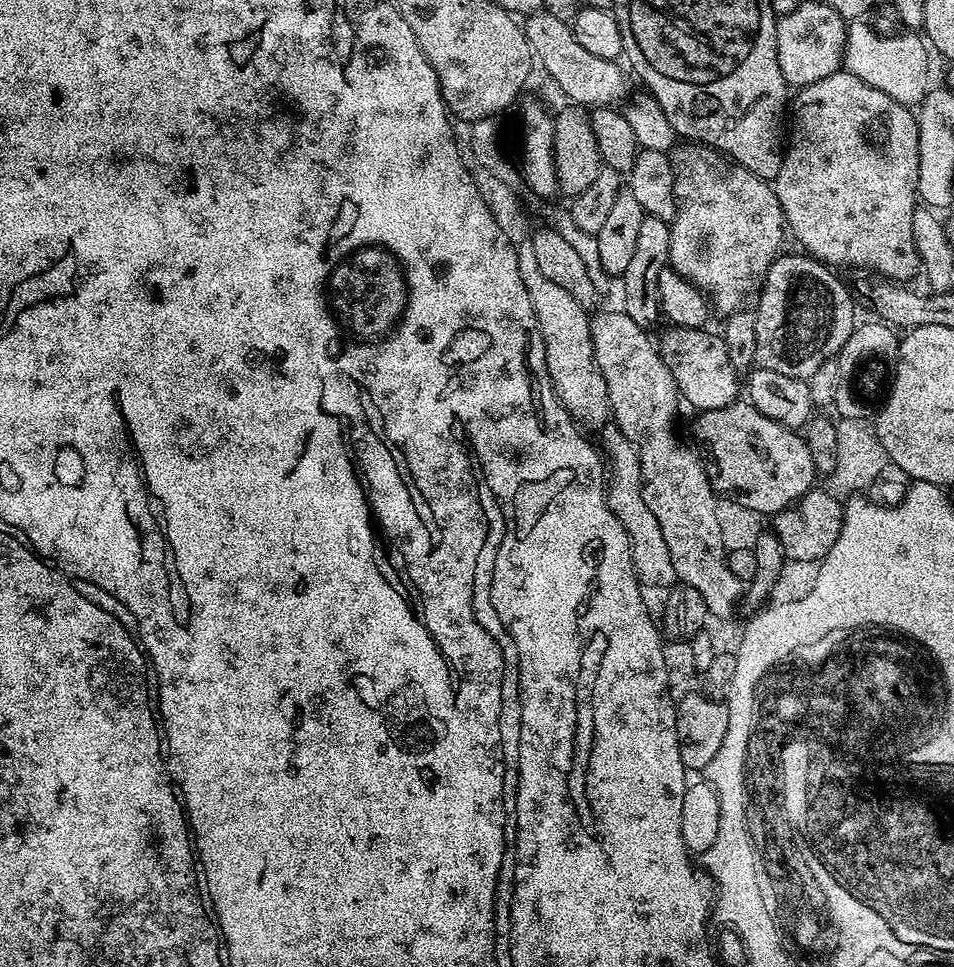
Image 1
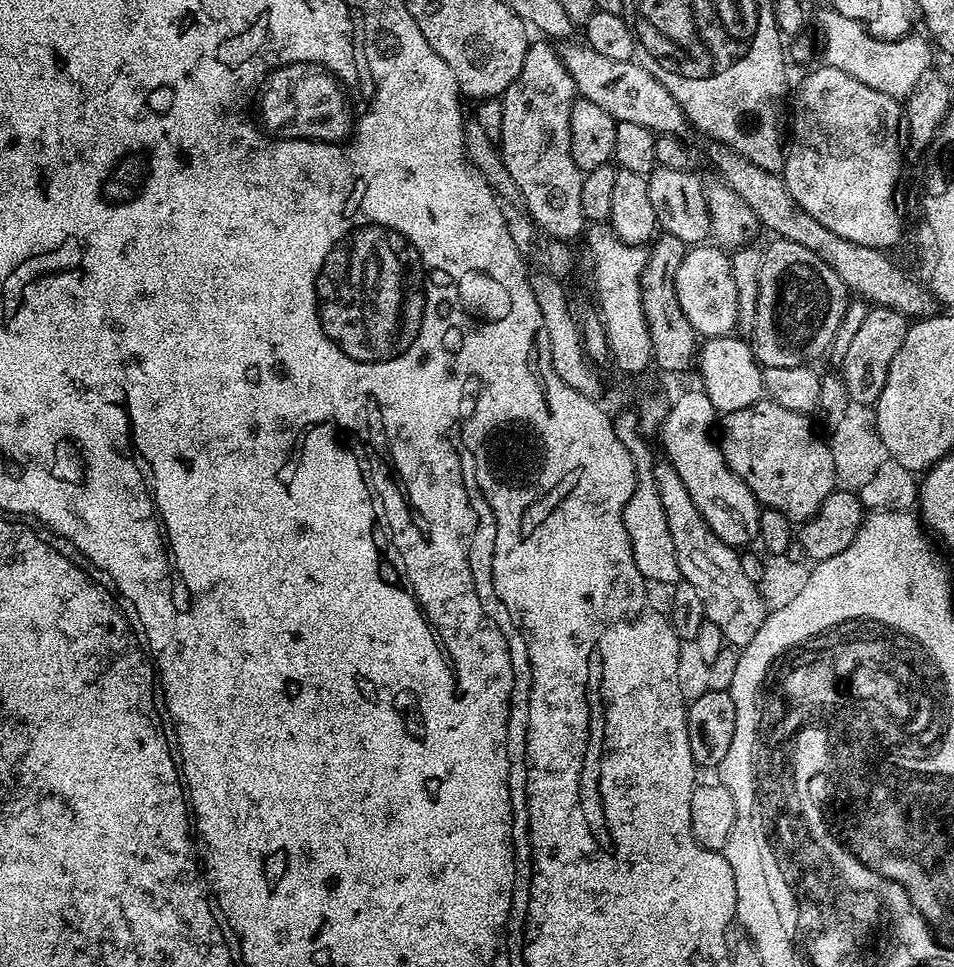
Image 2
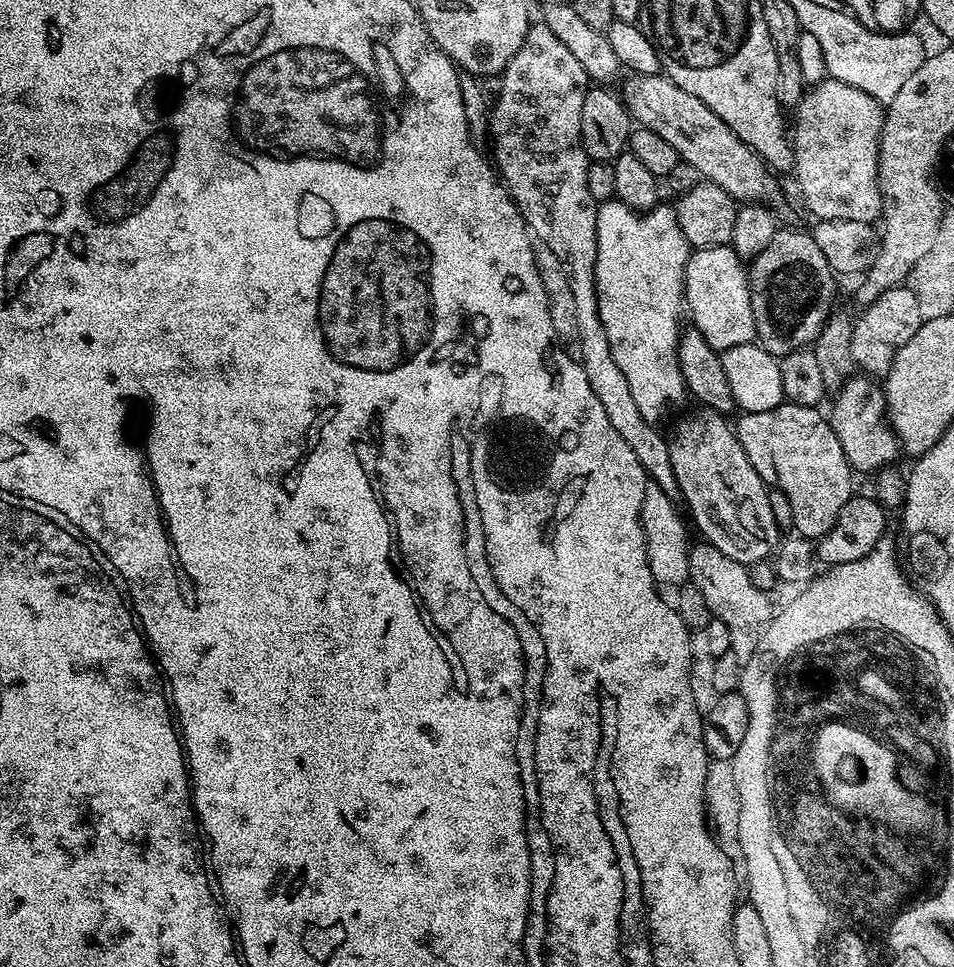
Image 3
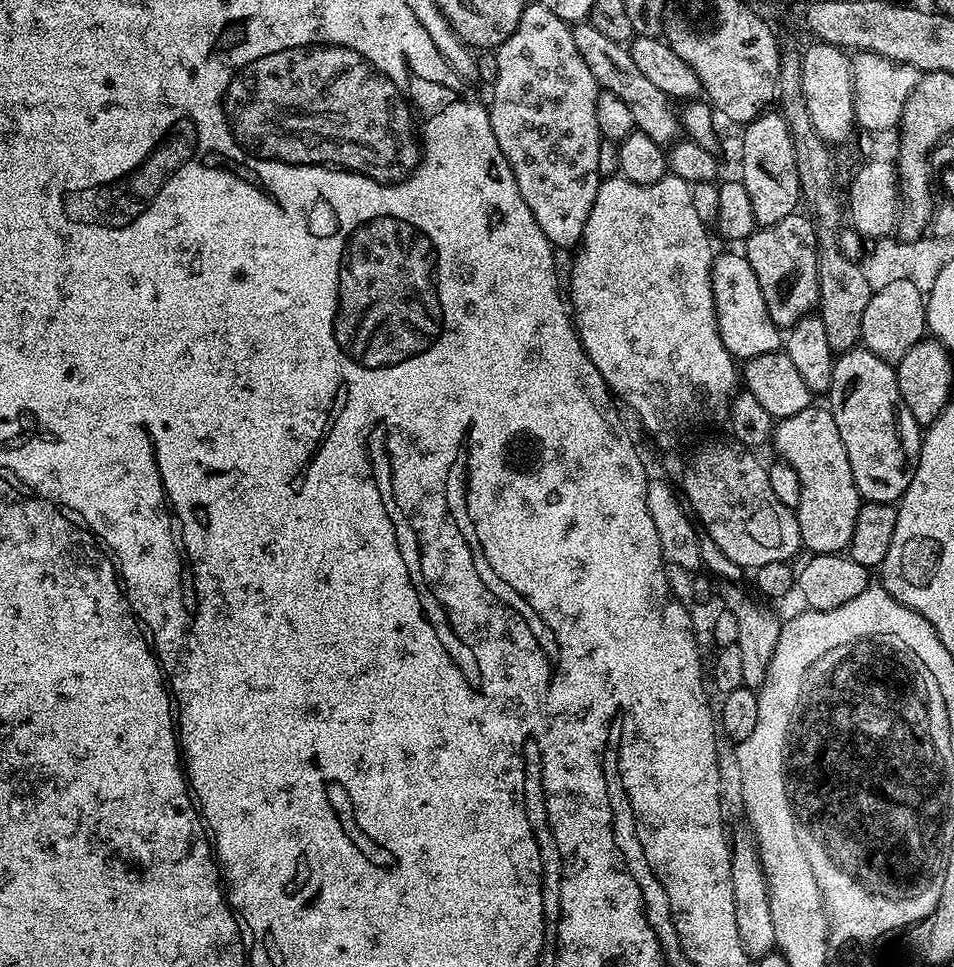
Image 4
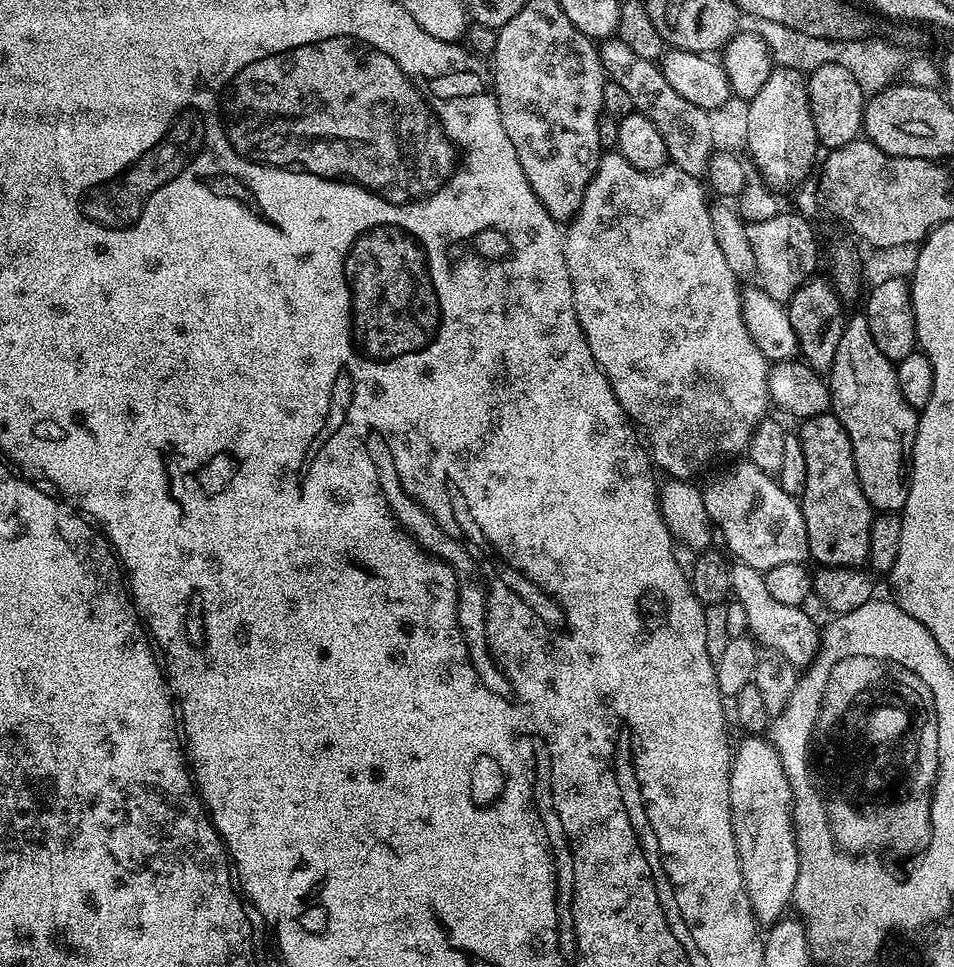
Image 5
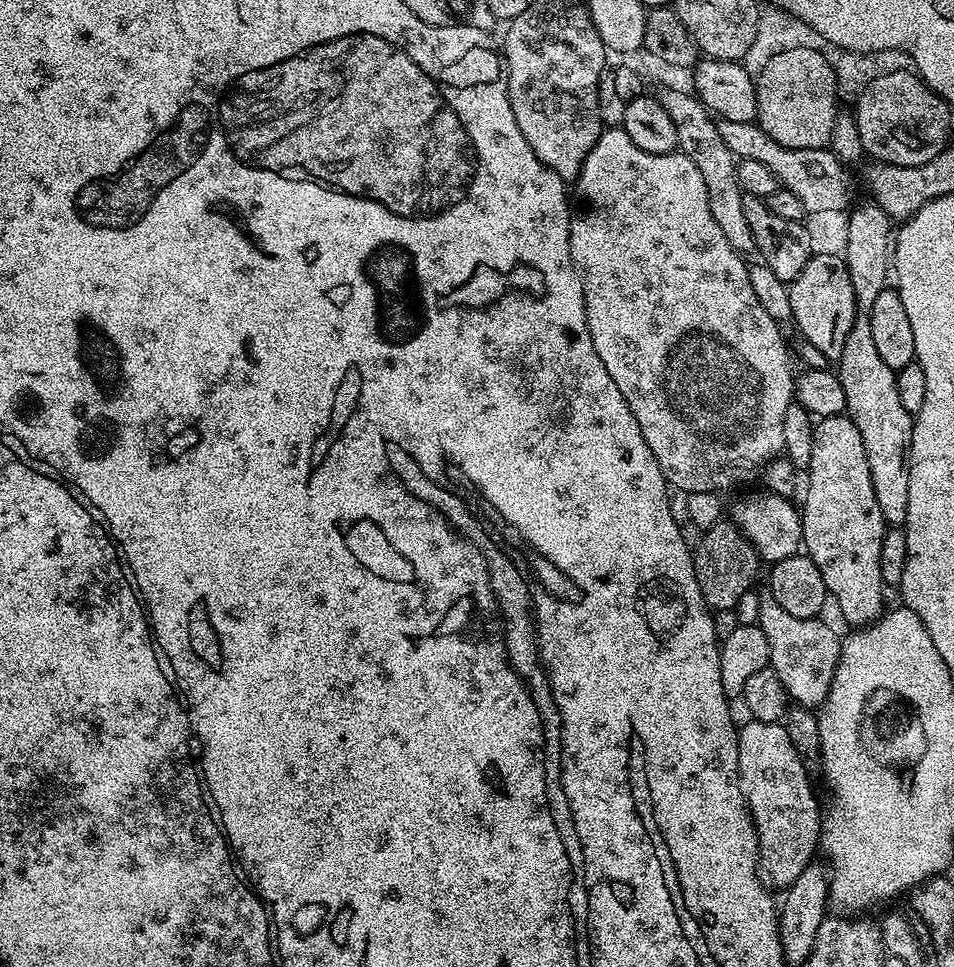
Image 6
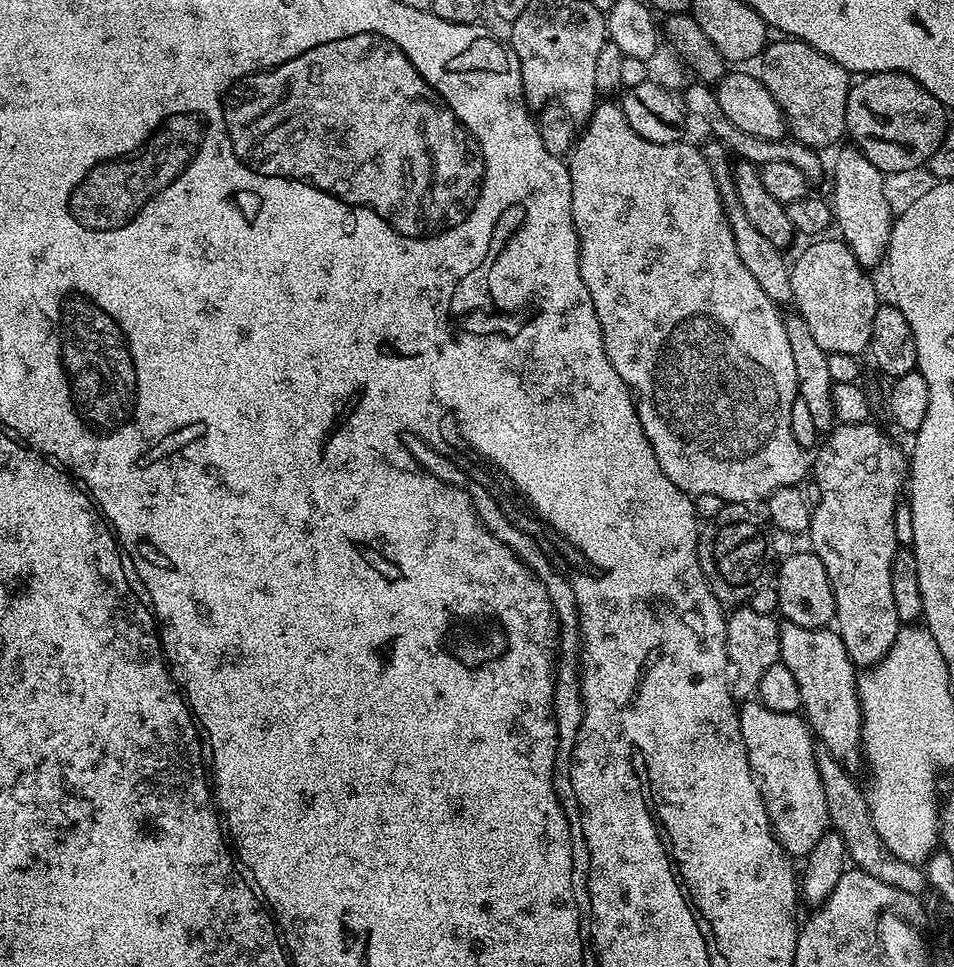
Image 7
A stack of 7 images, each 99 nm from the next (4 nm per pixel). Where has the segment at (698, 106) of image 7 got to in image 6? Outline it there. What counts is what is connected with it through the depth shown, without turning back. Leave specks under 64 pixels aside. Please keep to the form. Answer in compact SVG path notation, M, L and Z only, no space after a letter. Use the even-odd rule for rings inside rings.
M717 119L716 124L718 134L722 134L722 142L726 142L733 156L740 160L762 162L766 170L775 174L780 186L790 190L790 194L794 194L798 202L802 202L805 213L811 214L820 210L845 211L853 203L852 176L848 173L851 171L828 148L814 150L787 148L774 142L774 138L766 135L755 122L730 122Z

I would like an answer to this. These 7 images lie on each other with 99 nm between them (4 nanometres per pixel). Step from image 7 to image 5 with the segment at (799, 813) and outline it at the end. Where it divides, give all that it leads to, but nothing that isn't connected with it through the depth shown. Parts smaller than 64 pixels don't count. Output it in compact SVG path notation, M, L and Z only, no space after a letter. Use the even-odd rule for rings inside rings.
M748 734L743 738L745 740L741 744L735 745L730 770L730 806L734 842L738 846L738 862L757 925L771 926L789 911L787 908L792 904L792 891L800 869L796 826L792 822L792 787L771 739L760 734Z

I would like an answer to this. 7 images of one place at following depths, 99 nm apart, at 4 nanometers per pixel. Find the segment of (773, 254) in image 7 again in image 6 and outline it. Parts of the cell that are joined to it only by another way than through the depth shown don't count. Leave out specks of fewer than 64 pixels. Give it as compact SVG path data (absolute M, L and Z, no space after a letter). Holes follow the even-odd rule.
M663 89L658 99L678 130L679 151L683 152L686 158L690 158L690 162L694 162L694 166L698 166L699 172L702 173L702 182L706 182L706 194L710 198L710 214L714 214L714 222L718 222L726 242L730 242L735 252L755 253L754 234L750 234L750 226L746 223L746 210L742 206L744 193L740 191L736 173L738 160L728 149L726 142L722 142L722 134L718 134L716 120L693 93Z

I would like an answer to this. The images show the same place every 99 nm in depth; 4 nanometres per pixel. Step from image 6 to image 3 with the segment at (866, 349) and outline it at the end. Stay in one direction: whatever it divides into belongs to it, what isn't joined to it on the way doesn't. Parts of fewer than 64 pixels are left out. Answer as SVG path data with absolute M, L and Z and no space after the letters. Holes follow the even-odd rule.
M853 374L840 392L835 393L834 400L836 405L830 411L832 429L834 434L838 434L838 442L842 442L842 450L853 469L857 473L876 474L883 468L895 465L895 460L902 456L902 449L896 431L888 423L883 387L867 374Z

